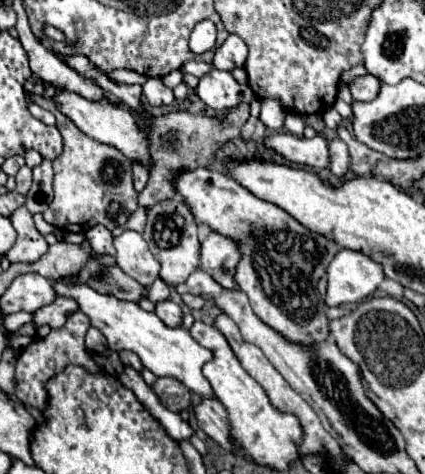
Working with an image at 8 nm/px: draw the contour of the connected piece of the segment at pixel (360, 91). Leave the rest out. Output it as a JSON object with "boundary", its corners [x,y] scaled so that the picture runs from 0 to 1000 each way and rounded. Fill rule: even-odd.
{"boundary":[[[873,156],[849,160],[849,165],[835,165],[821,177],[826,198],[831,198],[831,207],[840,215],[873,215],[892,198],[892,181],[896,181],[896,173],[882,160],[873,160]]]}

